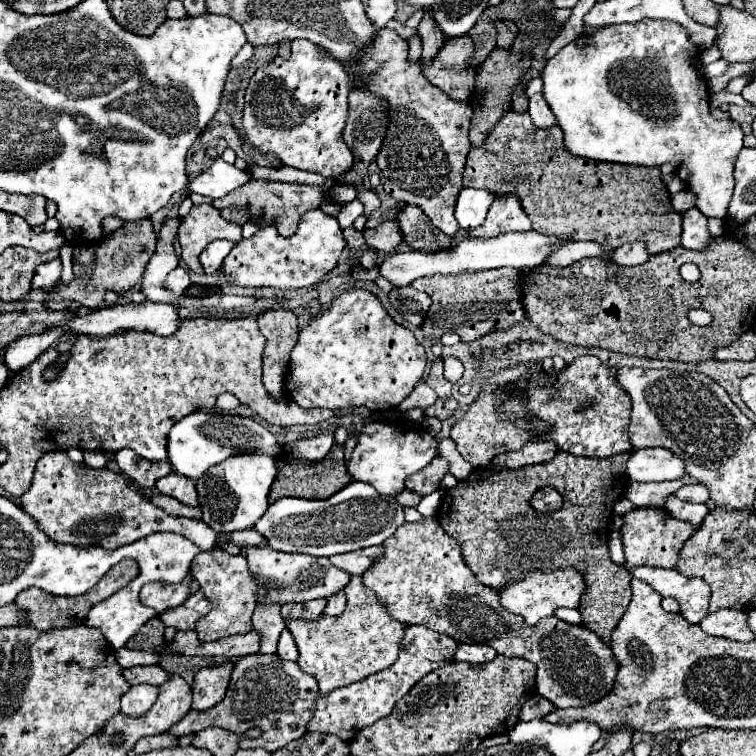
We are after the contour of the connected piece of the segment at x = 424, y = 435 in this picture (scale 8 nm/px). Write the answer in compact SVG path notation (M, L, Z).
M371 421L359 433L347 471L355 481L369 483L379 493L395 497L403 491L405 477L427 467L435 455L437 455L437 441L423 427L409 423L389 425L389 423Z

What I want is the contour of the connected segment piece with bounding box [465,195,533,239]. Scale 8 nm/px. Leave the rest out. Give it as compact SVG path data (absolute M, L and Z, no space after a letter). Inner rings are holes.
M503 195L495 197L485 223L469 231L465 239L489 239L489 237L499 237L503 233L525 233L525 231L533 231L529 217L521 211L513 195Z

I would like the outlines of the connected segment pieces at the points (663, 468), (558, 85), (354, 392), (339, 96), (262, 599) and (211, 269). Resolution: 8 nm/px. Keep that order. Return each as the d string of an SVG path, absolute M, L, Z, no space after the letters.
M633 449L625 463L631 481L671 481L685 475L685 467L677 455L667 449Z
M645 19L641 23L635 25L613 25L613 27L605 27L593 35L581 35L575 41L571 41L569 45L565 45L553 59L547 61L541 77L543 77L543 95L551 107L551 111L555 113L563 133L565 133L565 147L569 149L569 153L577 155L577 157L585 157L585 159L593 159L593 161L607 161L607 163L621 163L621 165L635 165L635 167L661 167L665 163L669 163L673 169L677 169L677 177L687 185L689 191L695 193L697 197L697 207L705 217L725 217L727 213L727 205L731 201L733 195L733 169L735 169L735 161L739 151L743 149L743 131L739 127L737 121L733 119L715 119L709 113L709 93L707 93L707 81L701 75L701 71L693 65L693 59L699 55L699 49L689 43L689 33L673 21L663 21L663 19Z
M341 289L335 291L333 301L321 313L309 317L309 323L299 331L299 341L291 351L289 371L285 375L285 397L303 409L349 409L367 407L371 411L389 411L415 389L427 365L425 349L415 335L397 325L383 309L381 301L367 289Z
M307 39L293 41L293 57L289 61L273 59L265 69L259 69L247 87L243 127L249 141L263 153L273 153L283 165L313 171L323 177L339 179L353 169L353 153L345 145L341 131L347 119L347 95L349 95L351 75L347 67L335 59L321 59L317 55L315 43Z
M243 547L249 571L257 583L259 603L307 603L319 597L331 597L349 583L349 575L329 563L327 557L311 557L301 553L283 553L271 547Z
M212 241L203 249L199 256L200 264L205 274L212 274L221 267L223 259L229 255L229 251L233 249L231 241Z

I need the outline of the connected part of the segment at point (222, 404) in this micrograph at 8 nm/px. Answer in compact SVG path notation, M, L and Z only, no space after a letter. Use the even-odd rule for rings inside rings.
M223 393L223 395L219 395L217 397L217 409L219 411L233 411L233 409L237 409L239 407L239 399L235 397L235 395L231 395L231 393Z

